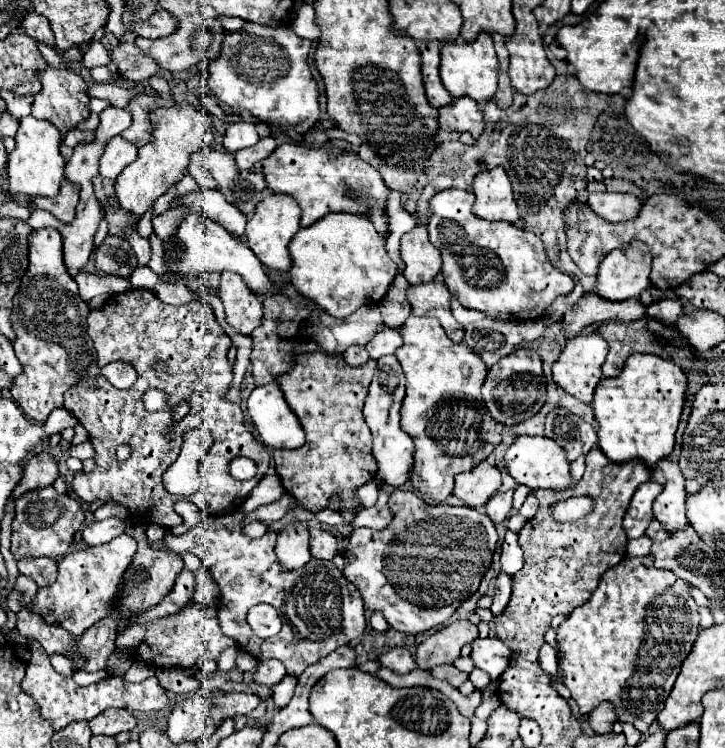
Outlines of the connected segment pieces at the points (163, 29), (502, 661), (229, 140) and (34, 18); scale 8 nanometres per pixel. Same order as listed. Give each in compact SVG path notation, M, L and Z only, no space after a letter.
M159 10L147 22L133 26L133 30L139 36L145 36L145 38L151 38L151 40L169 36L173 28L177 28L177 18L171 12L167 12L167 10Z
M477 638L473 642L471 658L477 668L485 670L491 676L491 680L497 680L511 660L511 650L499 638Z
M235 122L235 124L229 124L229 128L225 130L223 146L229 152L237 152L237 150L253 146L257 140L259 136L253 122Z
M31 10L31 12L25 14L25 18L21 22L21 28L35 42L43 42L43 44L47 44L49 48L55 50L55 38L53 38L53 32L51 32L49 22L45 20L45 16Z

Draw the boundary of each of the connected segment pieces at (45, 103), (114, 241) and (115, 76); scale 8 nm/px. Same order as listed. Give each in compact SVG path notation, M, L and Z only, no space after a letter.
M47 66L43 72L37 74L43 90L35 96L33 102L33 116L35 118L45 118L49 122L53 122L61 134L61 140L65 138L65 134L73 128L77 128L79 122L89 118L89 94L87 94L87 84L83 82L83 78L79 74L75 74L71 68L67 70L55 70L51 66Z
M107 234L99 248L95 248L95 268L103 274L129 278L137 268L137 258L125 238Z
M101 66L101 68L93 68L91 70L91 78L93 82L109 82L109 80L119 80L119 72L111 72L107 66Z

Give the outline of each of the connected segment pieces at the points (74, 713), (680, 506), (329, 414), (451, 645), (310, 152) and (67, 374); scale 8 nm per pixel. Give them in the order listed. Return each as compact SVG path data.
M31 640L31 652L33 652L33 660L27 664L27 676L21 686L23 686L23 692L29 694L37 702L41 716L51 722L55 732L63 730L71 722L91 720L107 708L125 708L129 712L153 712L153 710L161 710L169 704L167 694L159 686L155 676L151 676L139 684L129 684L119 676L109 676L97 684L81 688L73 682L71 676L63 676L53 670L53 666L49 664L49 654L45 654L45 650L39 646L39 642Z
M665 458L657 466L665 474L667 484L665 484L665 490L653 502L653 516L661 522L661 526L667 534L673 534L673 532L687 528L685 478L683 478L677 462L671 462Z
M317 350L317 352L303 352L301 356L297 356L295 366L287 374L275 380L279 388L283 390L287 404L291 406L291 410L295 412L295 416L299 418L307 434L305 446L297 450L275 450L273 452L275 470L277 470L277 476L281 478L285 492L291 494L301 508L313 514L327 508L327 498L335 498L335 496L347 498L359 486L375 478L377 462L373 460L373 454L371 454L371 432L361 412L365 398L367 398L367 386L375 374L375 368L377 368L375 360L369 360L367 364L361 364L361 366L349 366L343 360L343 354L325 354Z
M469 620L451 622L417 646L415 662L423 670L433 670L441 664L453 664L453 660L459 658L461 648L473 642L477 636L477 626L473 626Z
M281 144L275 152L261 160L257 168L265 174L267 186L271 192L287 194L295 198L295 202L303 210L301 226L307 228L313 222L321 220L331 212L349 212L349 214L365 214L375 224L375 230L385 238L389 234L387 228L387 196L389 190L383 184L381 174L361 160L357 154L343 152L333 146L309 148L301 144Z
M41 228L29 234L29 268L13 298L11 322L17 334L13 344L23 372L13 380L11 398L35 422L45 422L49 412L63 406L63 394L79 380L95 378L101 368L95 362L95 348L87 336L87 302L81 300L75 280L63 264L61 234L55 228Z

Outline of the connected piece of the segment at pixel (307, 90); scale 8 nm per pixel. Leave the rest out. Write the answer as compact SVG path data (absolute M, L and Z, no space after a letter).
M249 24L245 32L227 32L225 40L221 44L221 56L209 64L211 78L209 88L213 94L227 106L231 106L235 112L249 110L255 118L269 126L283 126L283 128L295 128L301 126L301 132L305 134L313 124L319 120L319 88L311 76L307 56L311 50L312 42L299 38L289 26L261 26L261 24Z

